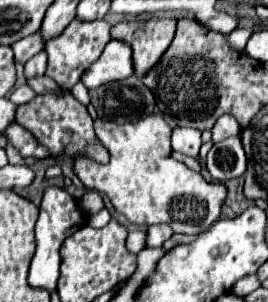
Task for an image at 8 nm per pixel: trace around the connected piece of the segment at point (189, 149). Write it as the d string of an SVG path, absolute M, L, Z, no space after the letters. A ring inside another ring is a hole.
M181 128L181 132L171 134L171 146L175 152L197 158L202 169L206 168L205 160L199 154L201 148L201 132L195 128Z

